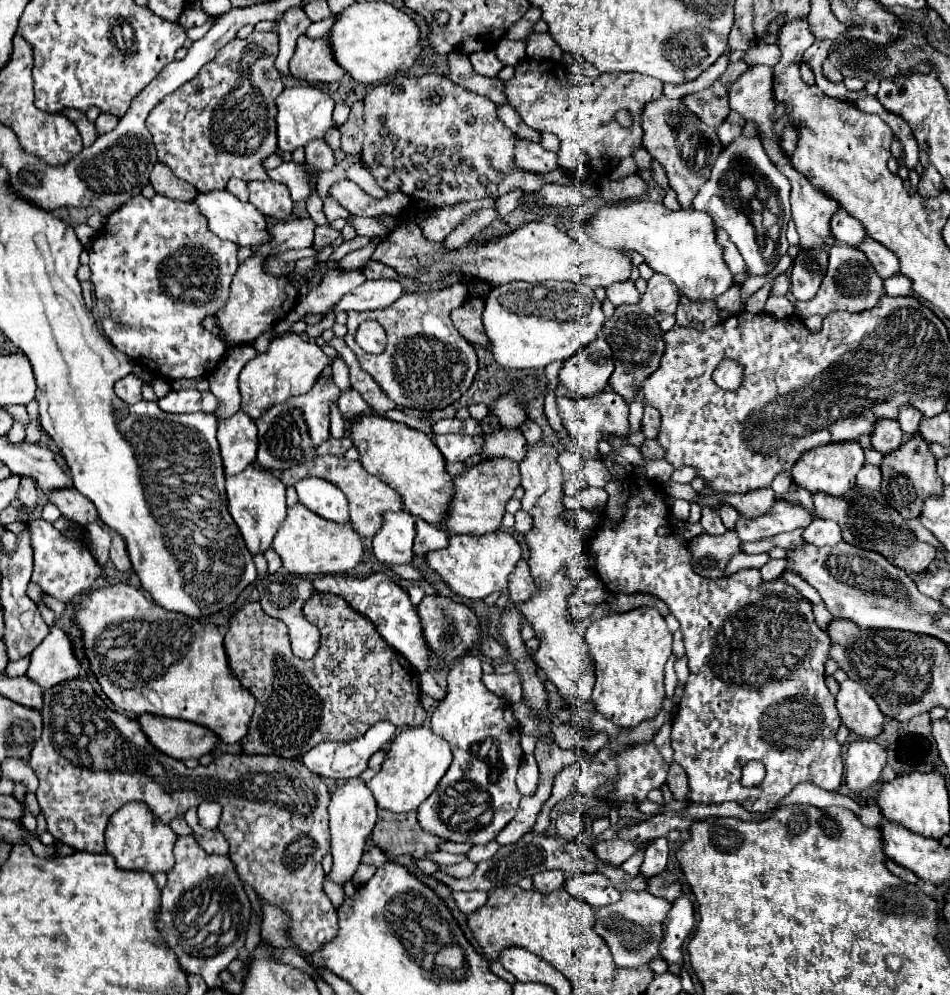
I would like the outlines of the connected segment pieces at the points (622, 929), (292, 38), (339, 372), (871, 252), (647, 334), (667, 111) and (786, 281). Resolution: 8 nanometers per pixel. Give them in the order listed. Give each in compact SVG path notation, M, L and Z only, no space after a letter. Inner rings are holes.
M624 890L618 902L594 910L596 916L594 930L606 940L608 948L612 950L616 966L638 968L638 966L648 966L654 958L660 958L658 946L662 942L662 922L670 912L670 906L672 904L666 898L658 898L646 890L642 892Z
M290 8L284 12L284 16L280 18L278 22L278 36L280 36L280 52L278 52L278 58L276 58L276 70L282 74L282 76L290 76L290 70L288 70L288 62L294 54L294 48L296 48L296 38L300 34L306 32L306 28L310 26L310 18L304 14L302 8Z
M324 345L323 348L324 353L333 360L331 367L335 384L341 391L347 391L350 388L349 369L347 365L341 358L338 357L337 352L332 347Z
M868 238L860 250L866 252L868 260L874 264L876 272L882 278L890 278L890 274L900 274L898 272L898 258L894 258L894 254L890 250L886 250L886 246L882 246L880 242L874 242L874 238Z
M618 306L614 316L604 322L604 340L612 348L612 360L614 360L614 372L610 376L610 386L614 392L618 392L626 402L634 402L636 394L642 390L642 382L658 370L658 362L662 358L662 350L666 344L662 342L662 328L658 320L642 312L640 306Z
M666 96L648 102L642 114L642 128L646 132L644 148L662 164L670 180L670 188L678 194L682 208L690 208L694 196L710 176L712 162L718 158L722 144L714 142L710 136L716 136L716 128L706 126L694 114L684 112L680 100L668 100Z
M785 273L779 274L773 280L773 286L770 293L773 295L785 295L790 286L791 282L787 275Z

